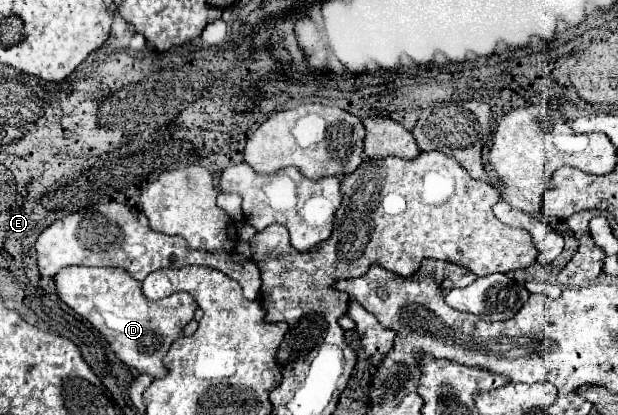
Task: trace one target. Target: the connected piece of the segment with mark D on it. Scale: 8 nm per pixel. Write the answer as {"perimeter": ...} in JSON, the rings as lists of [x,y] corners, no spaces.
{"perimeter":[[[66,266],[66,270],[60,270],[52,280],[60,300],[86,318],[128,368],[154,378],[162,378],[166,374],[162,358],[170,344],[182,336],[182,328],[194,318],[198,308],[196,300],[186,292],[176,292],[168,298],[150,302],[142,294],[142,282],[134,280],[122,268]]]}

